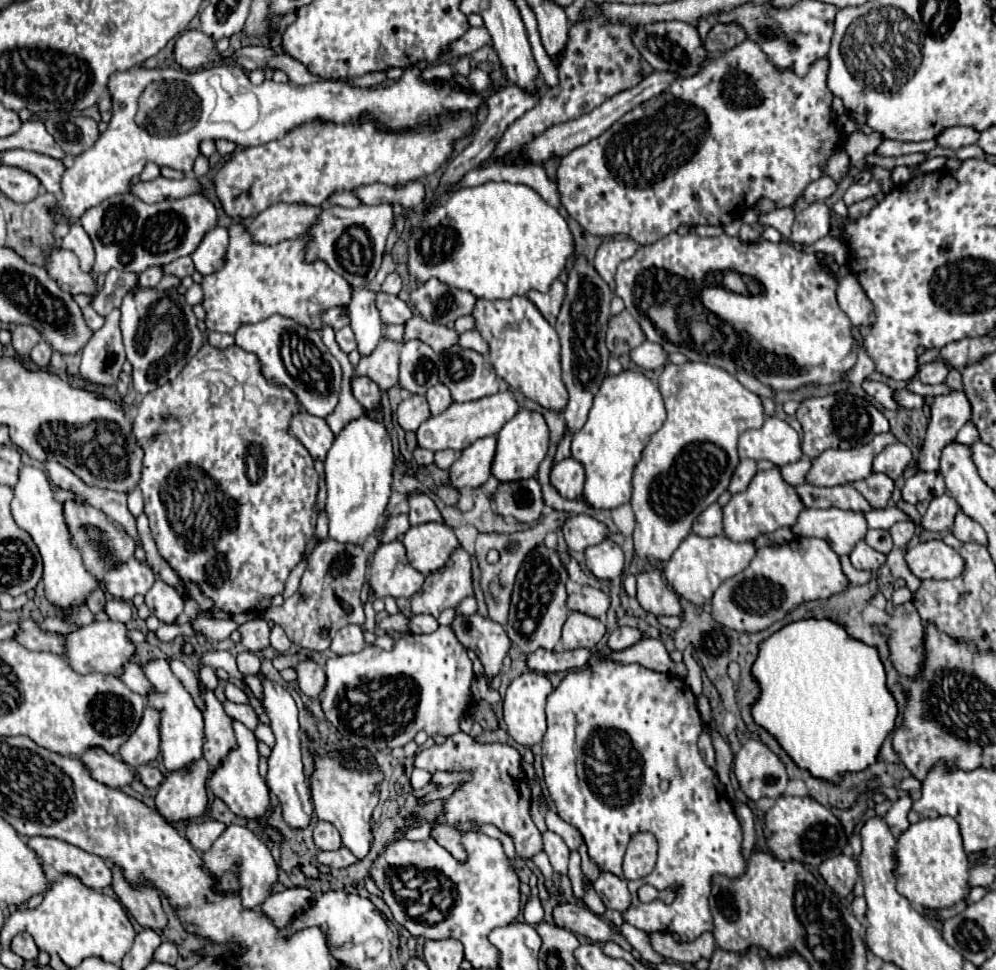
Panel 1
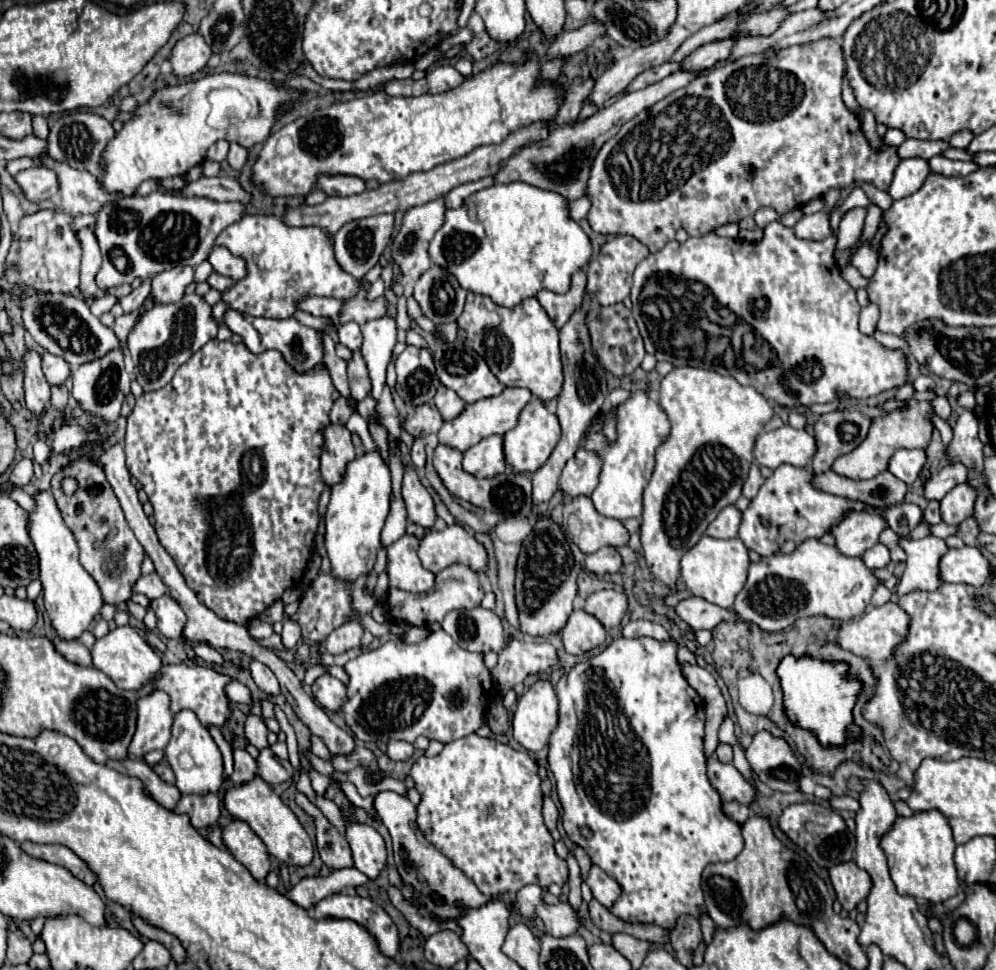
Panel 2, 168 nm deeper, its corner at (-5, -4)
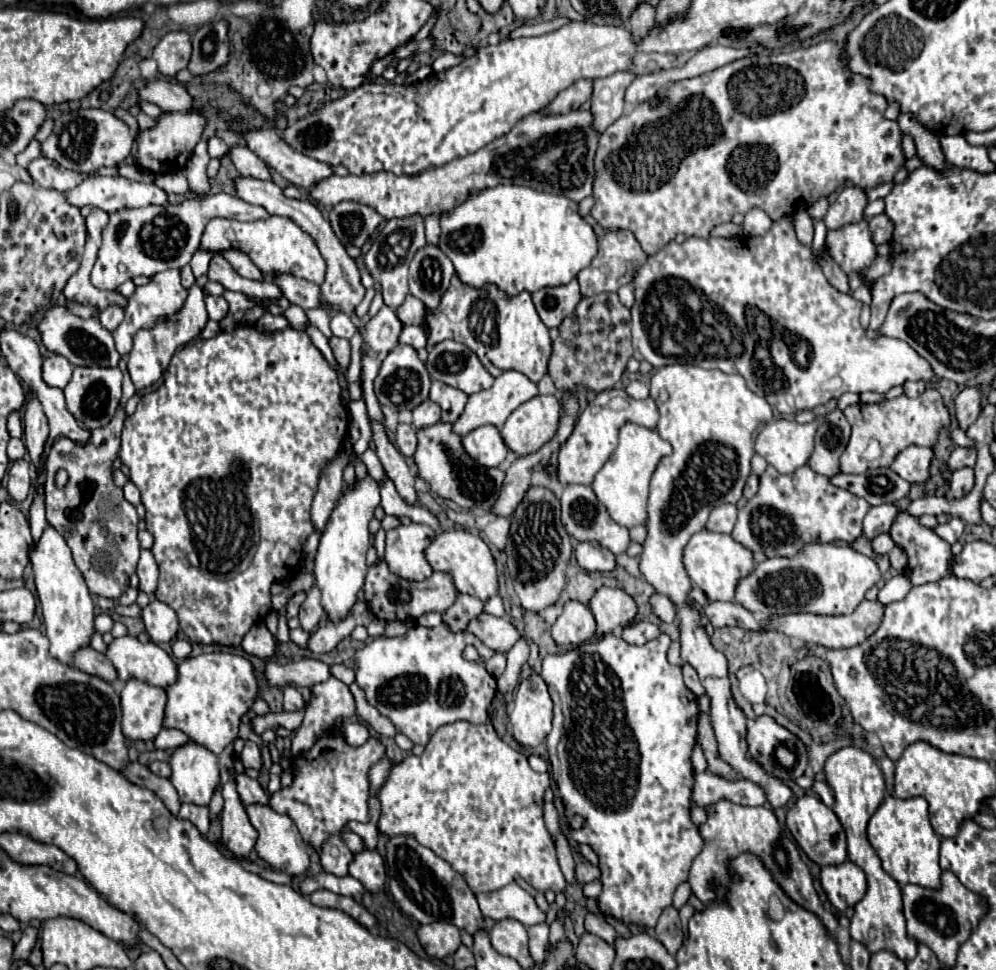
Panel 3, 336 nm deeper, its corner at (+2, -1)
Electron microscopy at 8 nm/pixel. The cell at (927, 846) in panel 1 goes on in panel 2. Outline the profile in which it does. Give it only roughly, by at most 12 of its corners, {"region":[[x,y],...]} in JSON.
{"region":[[940,811],[900,817],[882,835],[902,895],[944,903],[960,891]]}

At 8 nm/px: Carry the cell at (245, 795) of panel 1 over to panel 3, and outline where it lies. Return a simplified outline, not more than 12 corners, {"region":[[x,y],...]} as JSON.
{"region":[[247,804],[259,858],[291,876],[309,868],[289,816]]}

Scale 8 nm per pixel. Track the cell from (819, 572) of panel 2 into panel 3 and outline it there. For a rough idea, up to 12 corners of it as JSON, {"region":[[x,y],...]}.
{"region":[[833,544],[767,558],[735,602],[759,618],[851,614],[881,572]]}

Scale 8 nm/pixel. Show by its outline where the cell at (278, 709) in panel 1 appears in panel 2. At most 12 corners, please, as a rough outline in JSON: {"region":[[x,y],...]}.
{"region":[[270,748],[260,751],[258,775],[270,785],[294,777],[292,765]]}

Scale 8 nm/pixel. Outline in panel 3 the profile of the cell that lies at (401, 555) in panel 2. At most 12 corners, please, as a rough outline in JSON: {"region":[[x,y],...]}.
{"region":[[425,524],[387,532],[385,562],[405,580],[433,574],[425,544],[435,530]]}

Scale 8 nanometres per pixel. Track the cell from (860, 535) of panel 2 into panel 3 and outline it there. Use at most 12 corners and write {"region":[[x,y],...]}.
{"region":[[893,504],[873,506],[863,518],[863,536],[889,532],[897,508]]}

